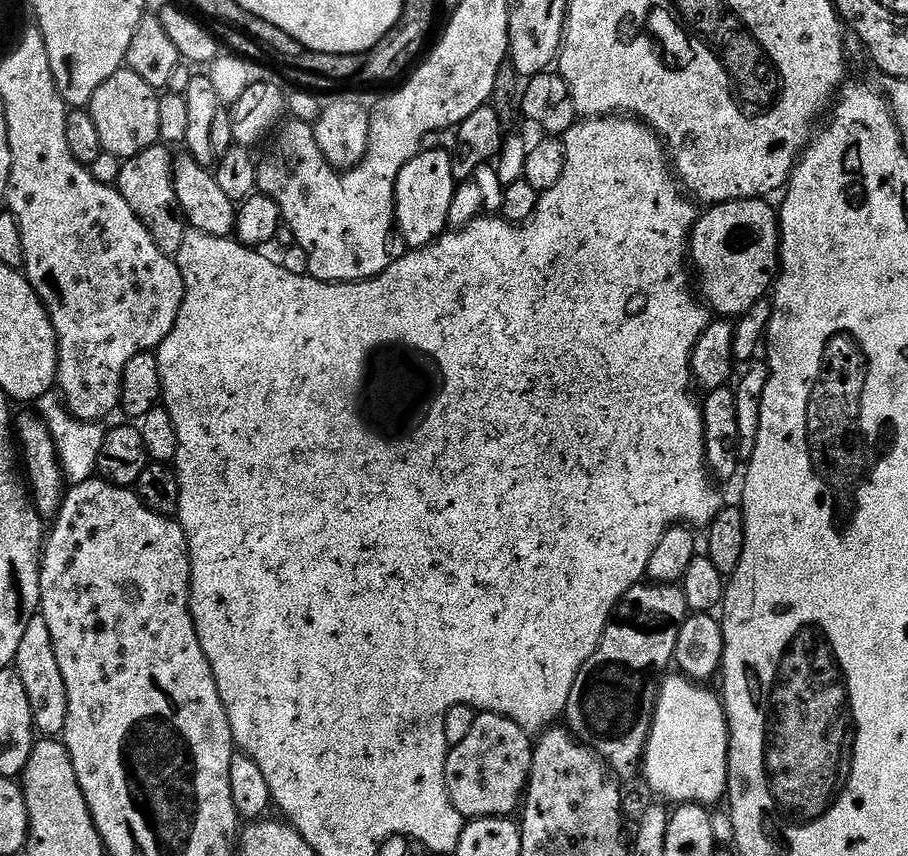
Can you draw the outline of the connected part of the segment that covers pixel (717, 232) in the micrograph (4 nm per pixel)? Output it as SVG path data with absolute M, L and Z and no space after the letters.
M757 198L713 204L699 213L692 228L690 260L700 271L698 292L717 317L743 317L773 287L780 263L780 221L777 209L768 203Z

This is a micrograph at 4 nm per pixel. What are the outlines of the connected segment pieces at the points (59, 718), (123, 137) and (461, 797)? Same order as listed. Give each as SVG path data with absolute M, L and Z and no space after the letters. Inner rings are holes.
M33 616L26 627L22 642L18 642L14 670L22 678L22 686L26 686L26 698L30 698L33 729L44 738L59 737L66 726L68 713L66 682L62 682L62 670L58 670L58 658L54 654L54 638L50 638L50 630L46 627L44 616Z
M125 66L110 74L110 78L98 86L94 98L86 106L86 111L94 118L94 127L98 130L98 139L104 151L123 162L158 143L159 101L157 89L152 88L150 82L144 81L140 75L134 74L134 70Z
M493 712L479 713L468 737L449 747L444 763L446 790L454 810L468 820L511 817L526 795L533 747L533 737L510 718Z

